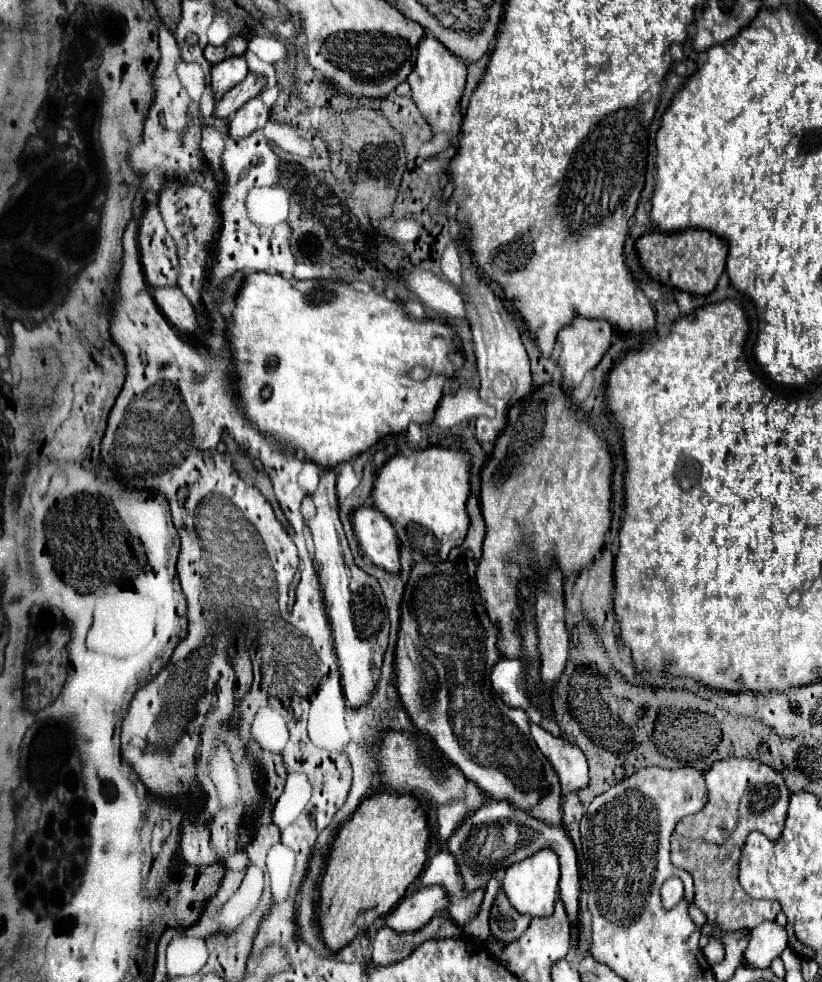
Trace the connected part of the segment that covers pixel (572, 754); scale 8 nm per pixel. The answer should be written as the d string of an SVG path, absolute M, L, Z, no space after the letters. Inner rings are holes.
M532 723L532 737L538 745L538 749L548 757L552 767L556 769L562 793L578 791L588 785L588 763L584 753L578 747L572 747L570 743L564 743L560 737L544 731L540 725Z

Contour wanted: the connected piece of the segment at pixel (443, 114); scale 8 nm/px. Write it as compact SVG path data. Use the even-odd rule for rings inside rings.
M426 33L418 45L418 59L408 75L408 83L412 89L412 101L418 105L426 121L430 123L434 133L448 133L450 137L458 133L460 113L458 101L466 83L466 65L464 59L446 49L432 33Z

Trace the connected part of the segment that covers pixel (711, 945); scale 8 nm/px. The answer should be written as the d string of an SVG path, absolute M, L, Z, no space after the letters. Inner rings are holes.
M710 937L708 945L702 951L704 951L704 957L708 959L710 965L716 965L724 959L724 943L720 937Z

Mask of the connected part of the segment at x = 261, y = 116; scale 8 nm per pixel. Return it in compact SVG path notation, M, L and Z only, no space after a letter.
M254 97L252 101L248 101L248 105L244 105L236 117L230 121L228 125L228 133L234 141L246 139L248 135L252 135L254 131L262 129L270 119L270 107L266 107L262 103L260 97Z

